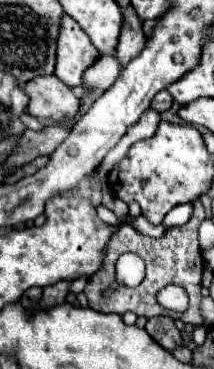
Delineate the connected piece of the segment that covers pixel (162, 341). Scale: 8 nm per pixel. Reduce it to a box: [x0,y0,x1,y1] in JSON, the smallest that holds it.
[145,317,183,351]

